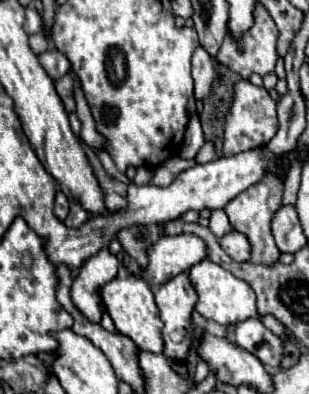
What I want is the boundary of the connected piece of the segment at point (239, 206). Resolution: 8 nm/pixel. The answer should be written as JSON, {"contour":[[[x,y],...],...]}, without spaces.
{"contour":[[[268,174],[268,178],[264,178],[264,182],[260,182],[256,186],[250,186],[242,194],[238,194],[232,202],[228,202],[228,206],[224,208],[224,212],[228,214],[228,220],[232,224],[232,228],[236,232],[242,232],[248,238],[248,242],[250,242],[250,246],[252,246],[250,262],[252,264],[272,266],[280,258],[280,250],[274,244],[274,238],[270,234],[270,220],[272,220],[272,214],[282,204],[282,192],[284,192],[284,180]]]}

